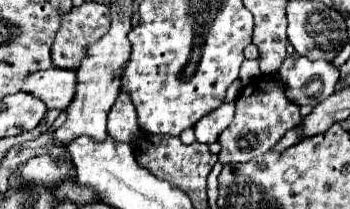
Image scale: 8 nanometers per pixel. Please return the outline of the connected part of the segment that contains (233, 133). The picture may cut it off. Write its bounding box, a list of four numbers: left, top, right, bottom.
[219,76,301,164]

